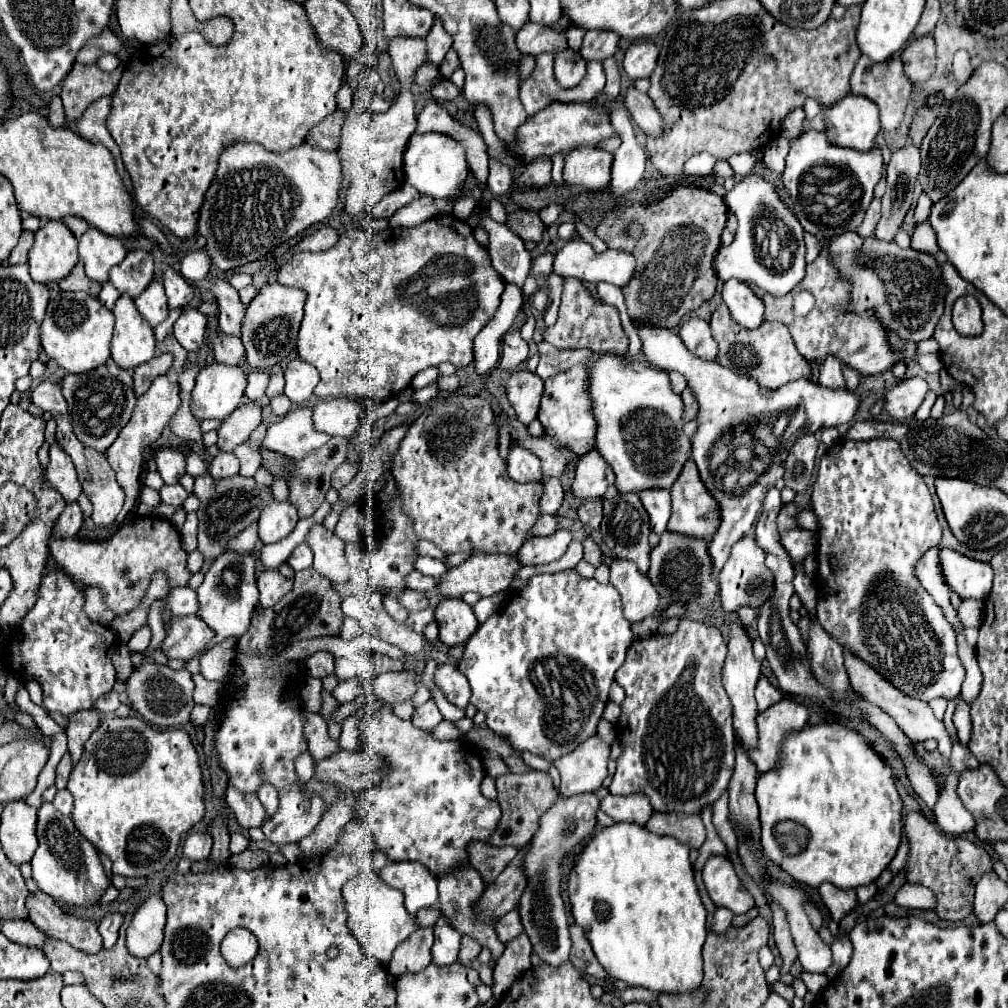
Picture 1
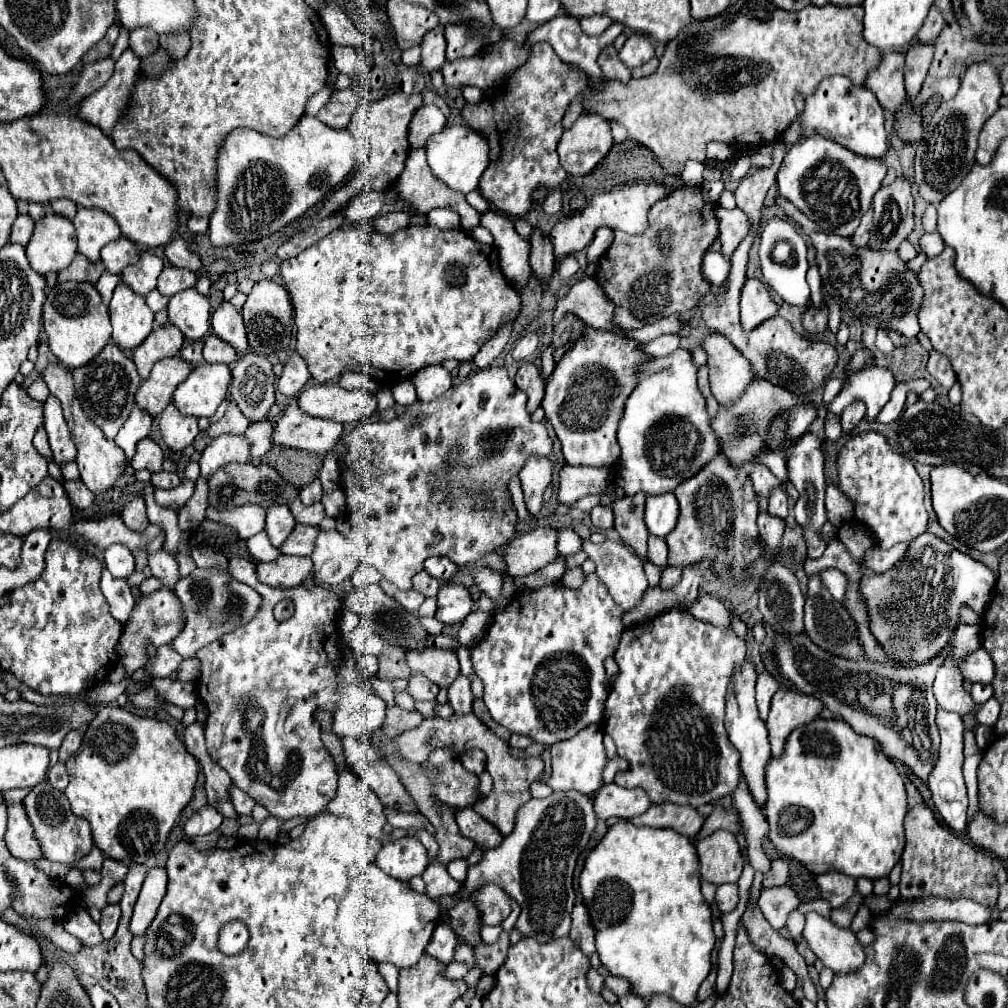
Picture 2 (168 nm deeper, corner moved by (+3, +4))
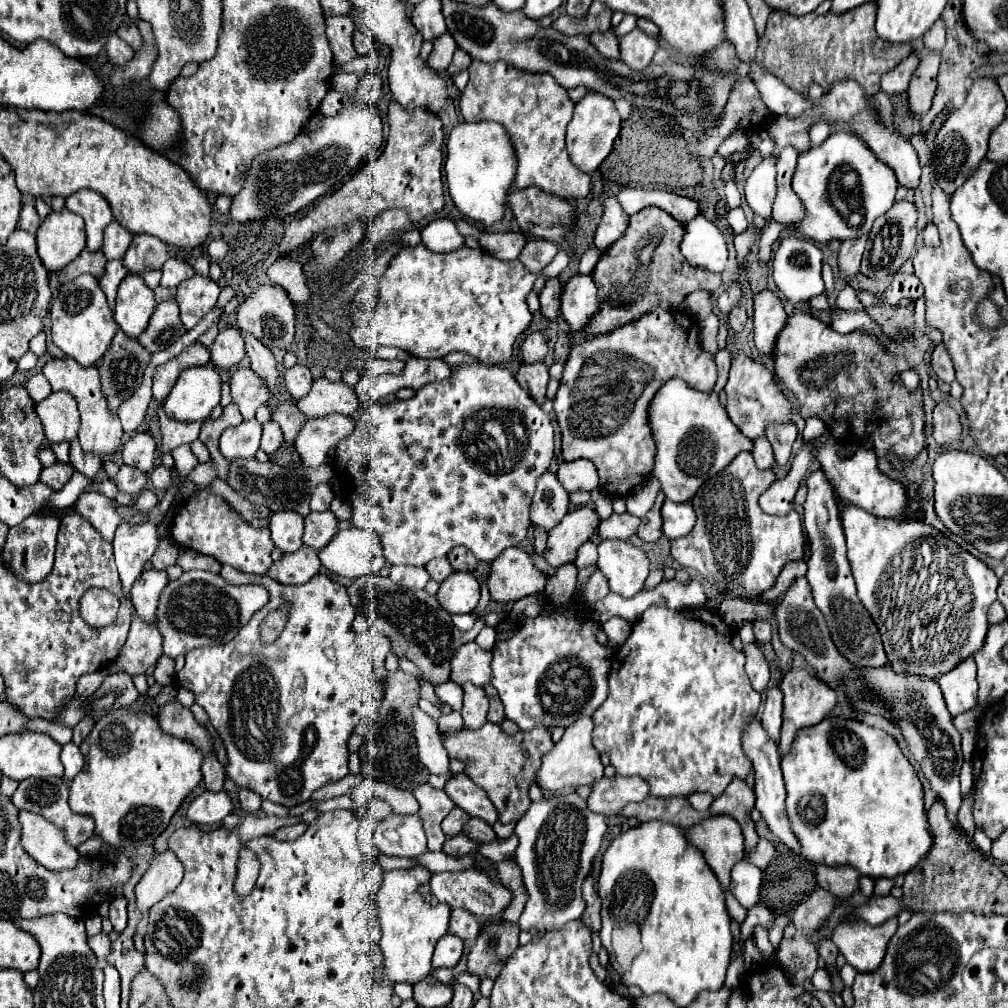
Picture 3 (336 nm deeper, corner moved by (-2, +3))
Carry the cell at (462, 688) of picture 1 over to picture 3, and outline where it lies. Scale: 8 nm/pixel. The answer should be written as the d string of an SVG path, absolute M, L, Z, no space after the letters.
M466 682L462 688L464 688L464 706L462 706L464 726L470 730L478 730L480 726L486 724L488 714L486 692L480 686L474 686L472 682Z

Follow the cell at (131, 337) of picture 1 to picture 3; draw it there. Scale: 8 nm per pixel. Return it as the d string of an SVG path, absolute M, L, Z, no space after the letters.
M128 274L128 278L120 282L116 300L118 300L114 308L116 324L128 336L138 338L148 326L148 320L156 308L154 292L144 284L142 278Z

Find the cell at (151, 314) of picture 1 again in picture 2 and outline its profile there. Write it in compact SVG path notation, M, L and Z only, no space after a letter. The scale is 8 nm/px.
M141 251L141 261L137 265L127 267L127 271L123 271L121 279L123 283L127 283L137 295L147 297L155 287L157 287L157 277L163 269L163 259L157 255L149 255L145 251Z

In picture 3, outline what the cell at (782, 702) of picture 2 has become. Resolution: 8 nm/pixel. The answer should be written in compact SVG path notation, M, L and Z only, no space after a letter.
M788 670L784 674L784 680L780 682L780 690L784 692L784 724L782 724L782 736L780 736L778 748L780 748L780 754L784 756L788 754L792 740L800 728L810 724L814 726L830 714L830 710L836 706L836 692L816 676L808 674L806 670Z

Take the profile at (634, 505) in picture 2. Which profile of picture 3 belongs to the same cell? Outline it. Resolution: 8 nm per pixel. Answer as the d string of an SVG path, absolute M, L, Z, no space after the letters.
M660 492L656 496L654 506L642 518L642 524L638 528L638 536L642 540L646 540L646 542L656 542L662 536L662 516L660 516L660 508L662 508L664 500L666 500L666 496Z

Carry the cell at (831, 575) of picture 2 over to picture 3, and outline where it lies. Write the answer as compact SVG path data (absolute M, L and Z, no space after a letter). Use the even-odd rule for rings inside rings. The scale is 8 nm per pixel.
M834 488L832 494L840 506L858 598L880 630L892 670L896 674L916 674L938 680L940 674L950 672L956 664L974 656L984 646L990 626L986 614L996 600L996 574L922 520L878 518L852 504L844 506ZM898 556L906 562L902 580L898 576Z

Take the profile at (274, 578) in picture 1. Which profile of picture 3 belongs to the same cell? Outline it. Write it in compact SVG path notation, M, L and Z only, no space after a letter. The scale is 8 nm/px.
M302 546L292 554L284 554L268 570L268 576L280 584L304 584L320 570L318 552L314 548Z

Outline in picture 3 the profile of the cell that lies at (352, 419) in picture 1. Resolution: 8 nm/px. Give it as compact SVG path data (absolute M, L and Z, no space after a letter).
M316 378L308 396L298 400L296 404L308 418L322 418L336 412L352 416L358 410L354 388L344 382L330 382L326 378Z

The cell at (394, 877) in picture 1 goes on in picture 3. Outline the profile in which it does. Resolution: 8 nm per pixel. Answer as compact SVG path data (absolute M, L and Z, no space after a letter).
M390 812L374 830L374 844L386 856L416 858L426 852L426 836L418 814Z

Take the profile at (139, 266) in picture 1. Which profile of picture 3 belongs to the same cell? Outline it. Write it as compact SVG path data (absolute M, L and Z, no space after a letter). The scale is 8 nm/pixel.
M114 220L114 224L104 230L104 246L102 246L102 252L104 252L104 256L108 260L122 258L124 252L128 250L128 246L130 246L130 242L132 242L132 234L124 226L116 224L116 220Z

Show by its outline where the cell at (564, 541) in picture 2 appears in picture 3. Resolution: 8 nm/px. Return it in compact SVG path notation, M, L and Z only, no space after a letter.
M592 542L582 544L580 550L578 550L578 556L576 556L574 564L576 564L576 568L592 566L592 564L596 564L596 556L598 556L598 552L596 552L596 544L592 544Z

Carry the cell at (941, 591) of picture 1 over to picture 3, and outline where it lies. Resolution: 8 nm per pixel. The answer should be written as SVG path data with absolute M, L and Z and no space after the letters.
M974 658L962 660L952 672L938 678L946 706L952 716L968 712L978 702L978 682L976 682L976 664Z

